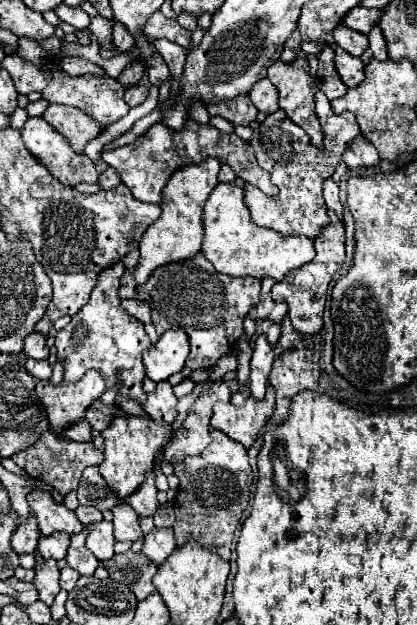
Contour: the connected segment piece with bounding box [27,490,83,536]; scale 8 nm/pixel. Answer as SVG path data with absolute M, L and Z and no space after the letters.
M35 490L27 496L31 510L35 510L39 520L39 530L43 536L51 536L53 532L67 532L77 534L83 530L83 524L77 520L75 512L65 508L63 504L57 504L51 494L43 490Z

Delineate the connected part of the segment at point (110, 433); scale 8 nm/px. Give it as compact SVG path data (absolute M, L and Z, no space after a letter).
M115 416L111 420L111 424L101 430L101 436L105 440L105 460L99 464L99 472L105 478L105 482L117 492L119 500L125 500L131 492L135 492L141 482L143 482L143 474L145 470L153 468L153 458L155 452L161 450L165 446L165 442L169 442L171 438L171 424L167 422L153 422L151 418L143 418L143 416Z

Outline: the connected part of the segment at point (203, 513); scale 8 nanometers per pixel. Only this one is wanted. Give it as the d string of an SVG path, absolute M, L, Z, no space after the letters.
M211 430L213 442L197 456L185 456L173 464L173 474L179 478L179 490L175 498L175 540L177 546L187 544L191 538L201 546L217 546L219 556L229 560L233 532L239 526L245 506L251 496L251 466L247 460L247 448L227 438L219 430Z

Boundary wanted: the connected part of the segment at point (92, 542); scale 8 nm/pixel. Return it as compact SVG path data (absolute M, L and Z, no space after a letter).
M101 520L101 522L95 522L95 524L89 524L87 526L87 540L85 540L85 546L95 554L97 560L109 560L113 558L113 544L115 544L115 538L113 538L113 524L107 522L107 520Z

